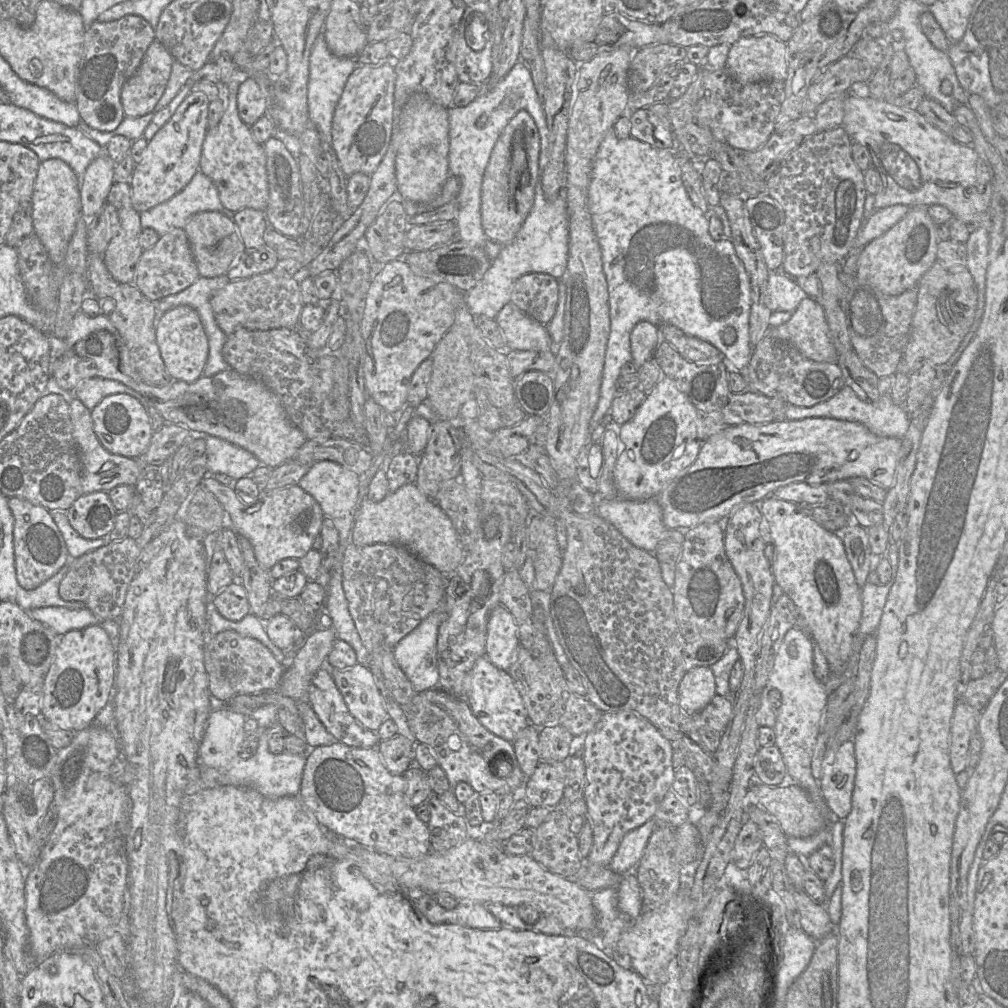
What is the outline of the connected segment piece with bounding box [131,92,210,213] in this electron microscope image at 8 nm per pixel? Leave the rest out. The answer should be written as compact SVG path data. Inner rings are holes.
M191 92L179 105L179 107L176 109L175 113L172 115L172 117L156 132L156 134L153 136L153 138L148 141L148 145L146 149L143 152L142 159L140 162L138 162L135 165L135 168L133 170L132 176L131 176L131 201L132 206L137 212L143 212L146 210L149 210L163 202L166 202L170 198L172 198L174 195L179 193L182 189L188 185L188 183L191 181L192 177L195 175L195 173L199 170L199 164L200 164L200 158L201 158L201 152L202 152L202 145L203 141L205 139L206 133L208 131L208 110L209 110L209 100L207 96L204 93L199 92Z

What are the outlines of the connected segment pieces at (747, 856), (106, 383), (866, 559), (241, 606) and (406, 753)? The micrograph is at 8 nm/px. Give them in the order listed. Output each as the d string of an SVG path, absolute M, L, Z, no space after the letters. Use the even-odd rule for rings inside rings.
M749 818L745 820L731 851L731 862L736 867L747 870L755 854L763 847L758 826Z
M92 377L80 380L73 391L73 395L89 410L92 410L104 397L118 393L133 396L141 402L144 408L149 404L146 397L132 388L119 381L101 377Z
M848 525L834 533L842 539L856 583L862 588L867 583L873 556L866 529L859 525Z
M234 581L213 596L218 612L227 620L240 621L250 613L247 592L239 581Z
M401 735L380 741L377 750L386 766L394 775L403 775L414 764L414 744Z

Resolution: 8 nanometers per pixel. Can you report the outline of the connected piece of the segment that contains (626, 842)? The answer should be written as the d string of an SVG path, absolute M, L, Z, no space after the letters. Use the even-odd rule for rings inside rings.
M649 819L640 827L628 832L620 842L617 852L608 866L609 869L619 876L633 872L655 828L656 823L653 819Z

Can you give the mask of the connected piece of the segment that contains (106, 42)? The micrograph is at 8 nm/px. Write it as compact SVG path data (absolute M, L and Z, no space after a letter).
M125 15L111 22L95 21L87 28L78 66L76 105L81 119L91 128L114 131L125 114L121 104L121 89L139 68L142 59L155 40L155 31L143 17Z

